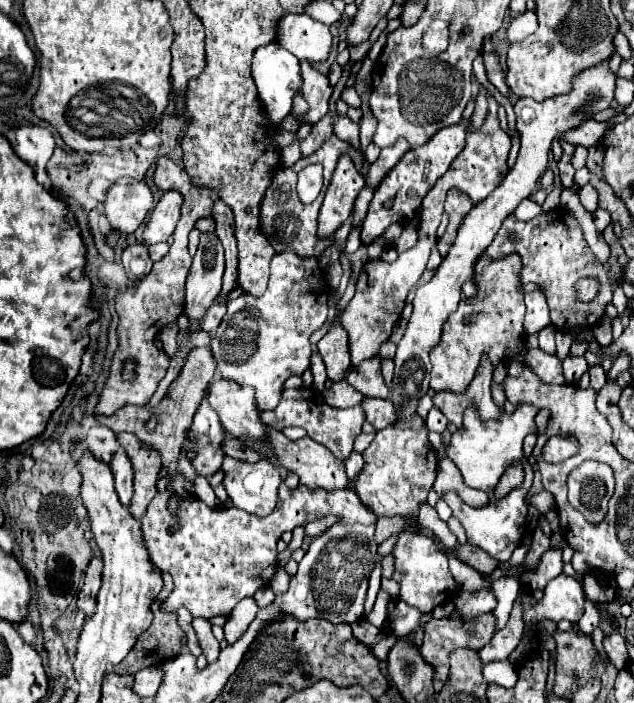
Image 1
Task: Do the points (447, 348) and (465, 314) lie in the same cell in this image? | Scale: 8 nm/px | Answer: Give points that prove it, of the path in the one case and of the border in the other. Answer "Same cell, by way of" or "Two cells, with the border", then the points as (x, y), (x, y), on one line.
Same cell, by way of (454, 326), (458, 315)

